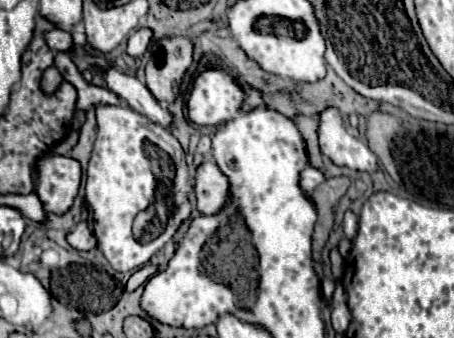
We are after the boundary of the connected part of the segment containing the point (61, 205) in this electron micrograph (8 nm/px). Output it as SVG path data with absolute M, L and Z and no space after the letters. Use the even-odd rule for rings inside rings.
M47 155L39 159L39 187L37 195L47 213L65 215L79 191L81 167L77 161L61 155Z

